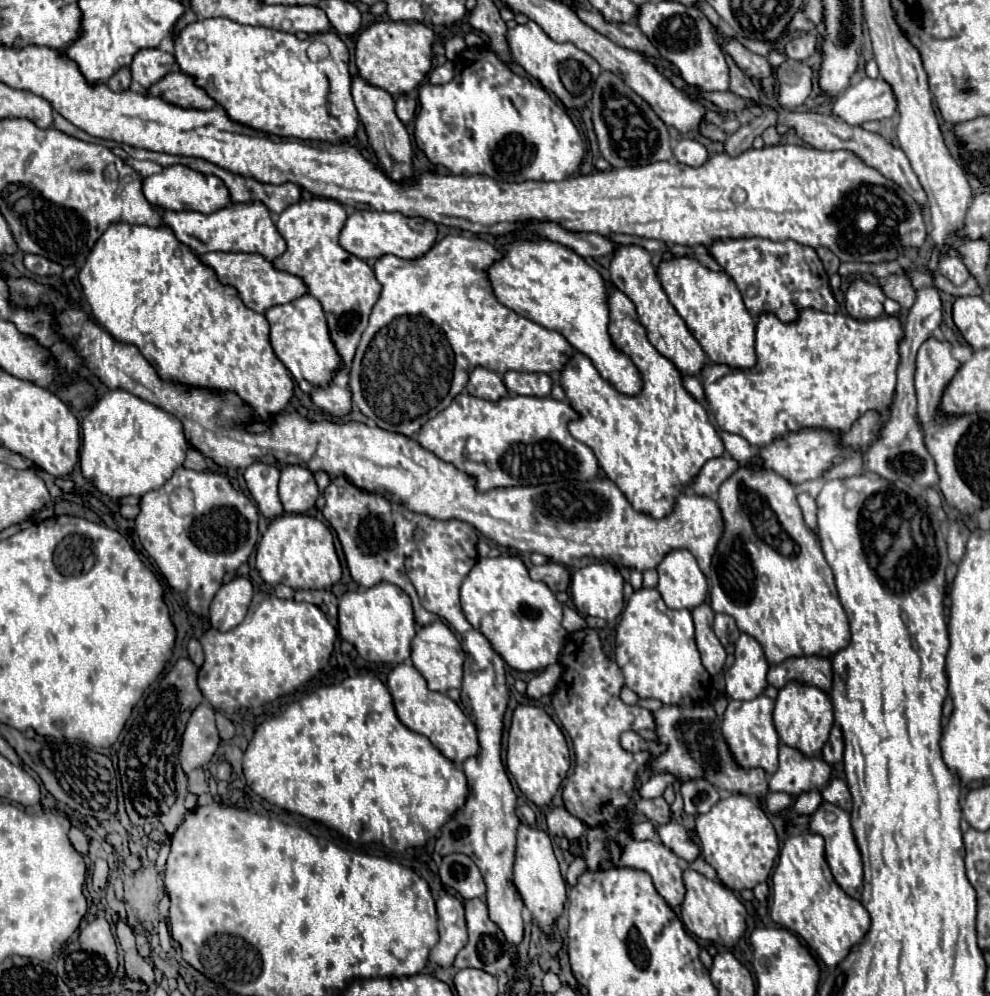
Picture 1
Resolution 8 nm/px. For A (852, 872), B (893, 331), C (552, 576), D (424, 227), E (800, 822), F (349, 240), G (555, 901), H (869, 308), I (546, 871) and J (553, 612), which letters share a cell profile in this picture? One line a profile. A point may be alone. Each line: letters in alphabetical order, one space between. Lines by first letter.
A
B
C
D F
E
G I
H
J

